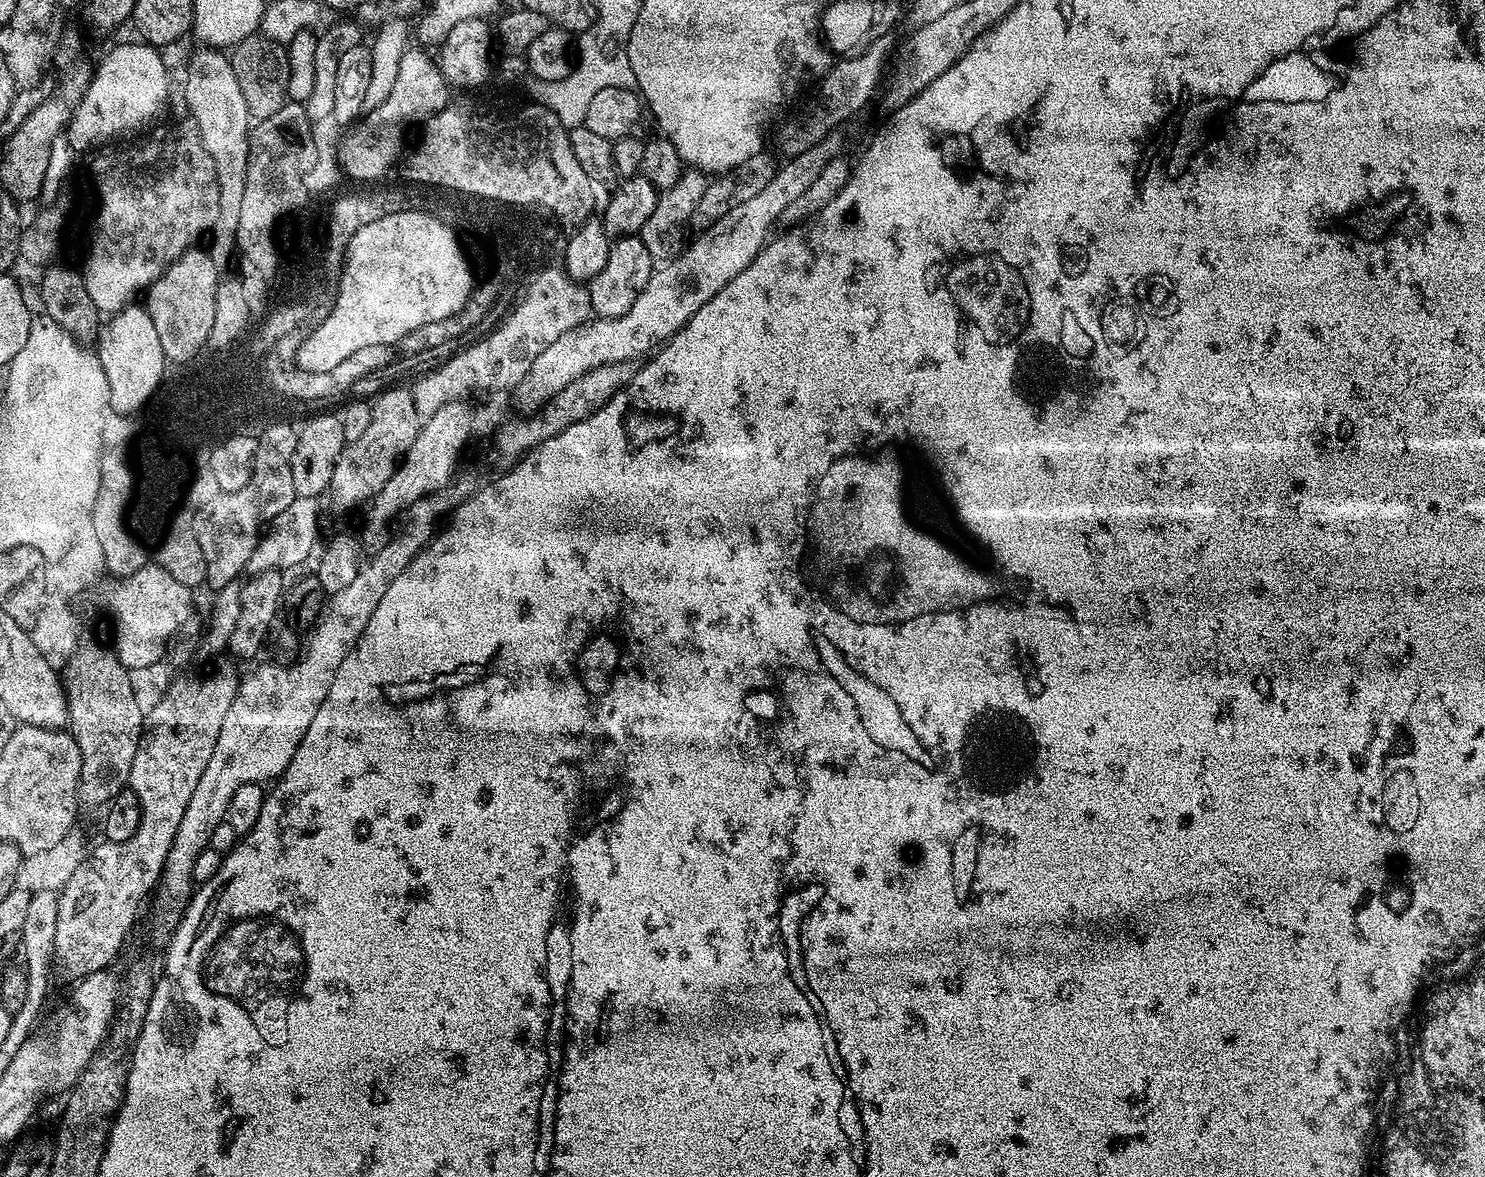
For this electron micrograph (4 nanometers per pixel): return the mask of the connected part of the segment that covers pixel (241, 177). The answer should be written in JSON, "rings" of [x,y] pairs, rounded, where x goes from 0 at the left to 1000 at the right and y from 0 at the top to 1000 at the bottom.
{"rings":[[[135,42],[129,51],[129,59],[127,61],[127,72],[124,75],[124,85],[127,88],[128,101],[133,107],[136,114],[136,121],[141,131],[141,134],[145,138],[145,153],[148,155],[148,173],[144,181],[144,196],[143,204],[145,206],[145,213],[149,218],[154,218],[158,213],[159,196],[160,195],[160,185],[162,184],[163,165],[166,157],[166,146],[167,139],[167,127],[168,118],[168,99],[166,83],[163,83],[163,73],[160,73],[160,66],[158,66],[156,52],[150,43]]]}

